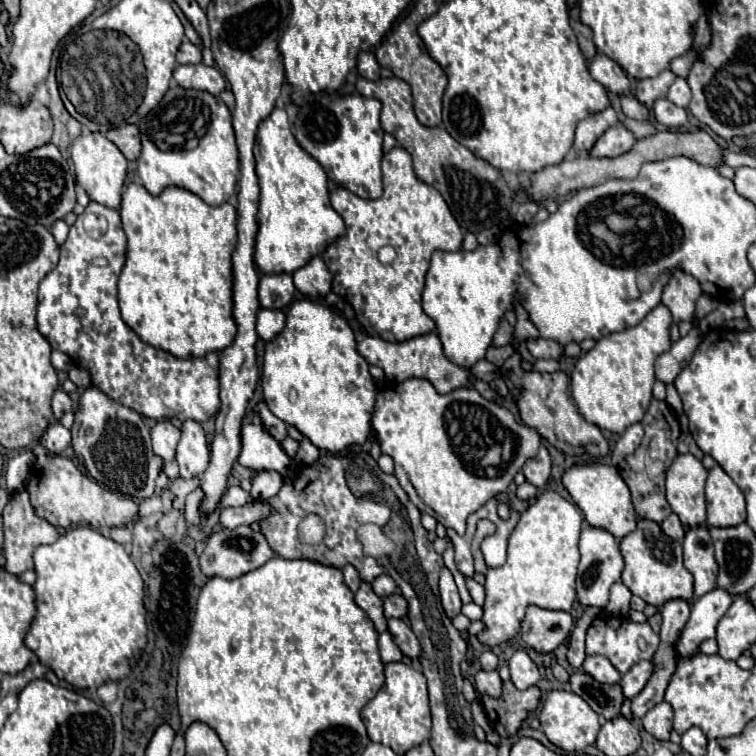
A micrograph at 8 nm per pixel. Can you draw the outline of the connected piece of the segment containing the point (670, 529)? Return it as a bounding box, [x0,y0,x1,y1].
[661,513,683,539]

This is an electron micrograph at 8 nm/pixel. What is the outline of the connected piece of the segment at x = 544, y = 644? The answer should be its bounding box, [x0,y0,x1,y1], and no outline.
[521,605,573,653]

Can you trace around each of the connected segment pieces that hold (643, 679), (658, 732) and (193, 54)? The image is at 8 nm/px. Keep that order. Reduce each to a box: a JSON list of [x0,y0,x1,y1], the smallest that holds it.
[[621,661,653,699],[643,701,673,739],[177,39,201,63]]

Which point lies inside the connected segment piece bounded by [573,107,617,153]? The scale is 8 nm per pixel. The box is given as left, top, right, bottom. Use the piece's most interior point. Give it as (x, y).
(588, 130)

